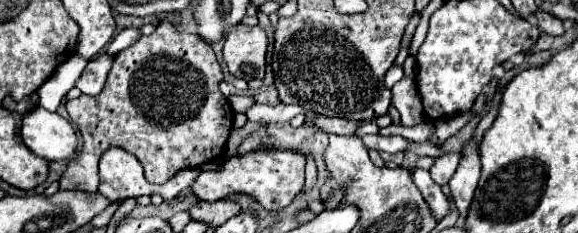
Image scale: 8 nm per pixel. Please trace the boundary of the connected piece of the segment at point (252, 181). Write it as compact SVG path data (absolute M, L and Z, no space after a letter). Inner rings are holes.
M266 149L252 151L246 155L234 155L226 159L220 171L202 171L192 185L194 195L200 201L222 201L232 195L248 195L258 201L266 211L276 213L282 211L304 187L304 167L306 159L300 153L290 149Z

